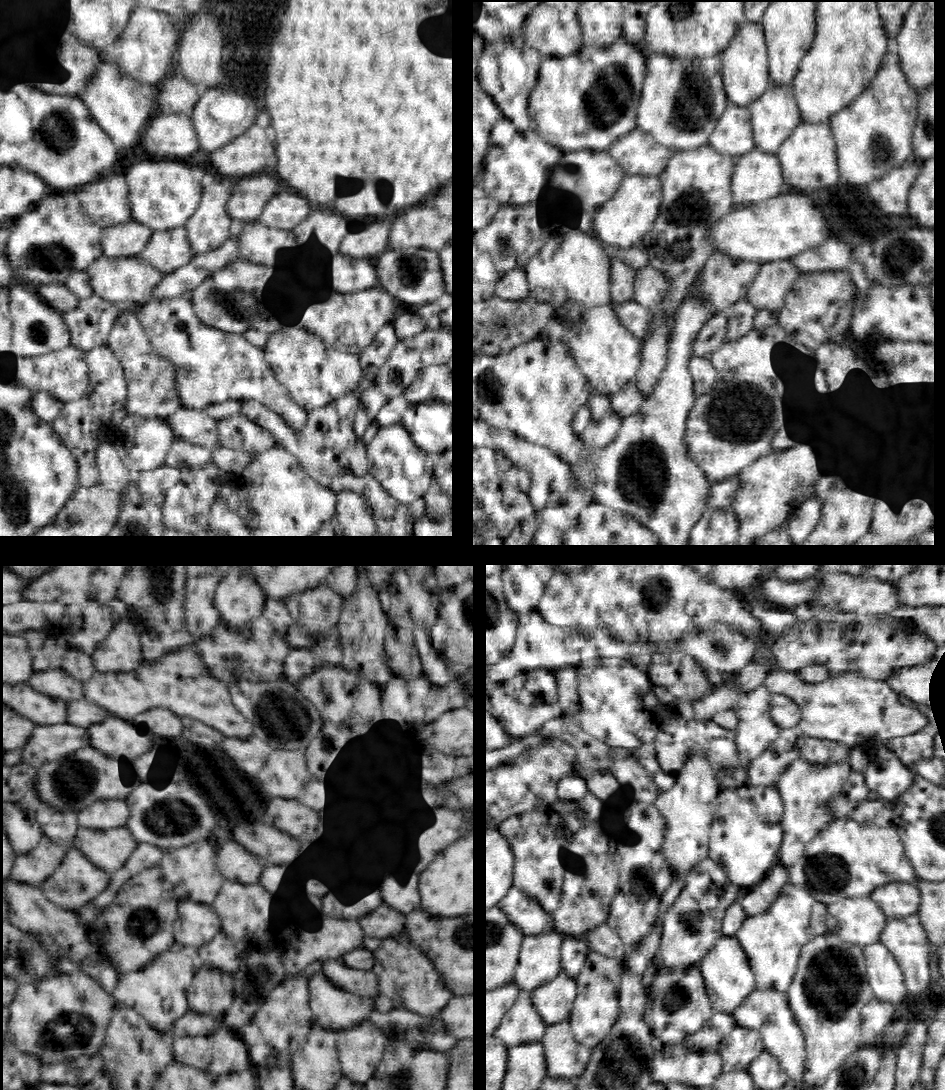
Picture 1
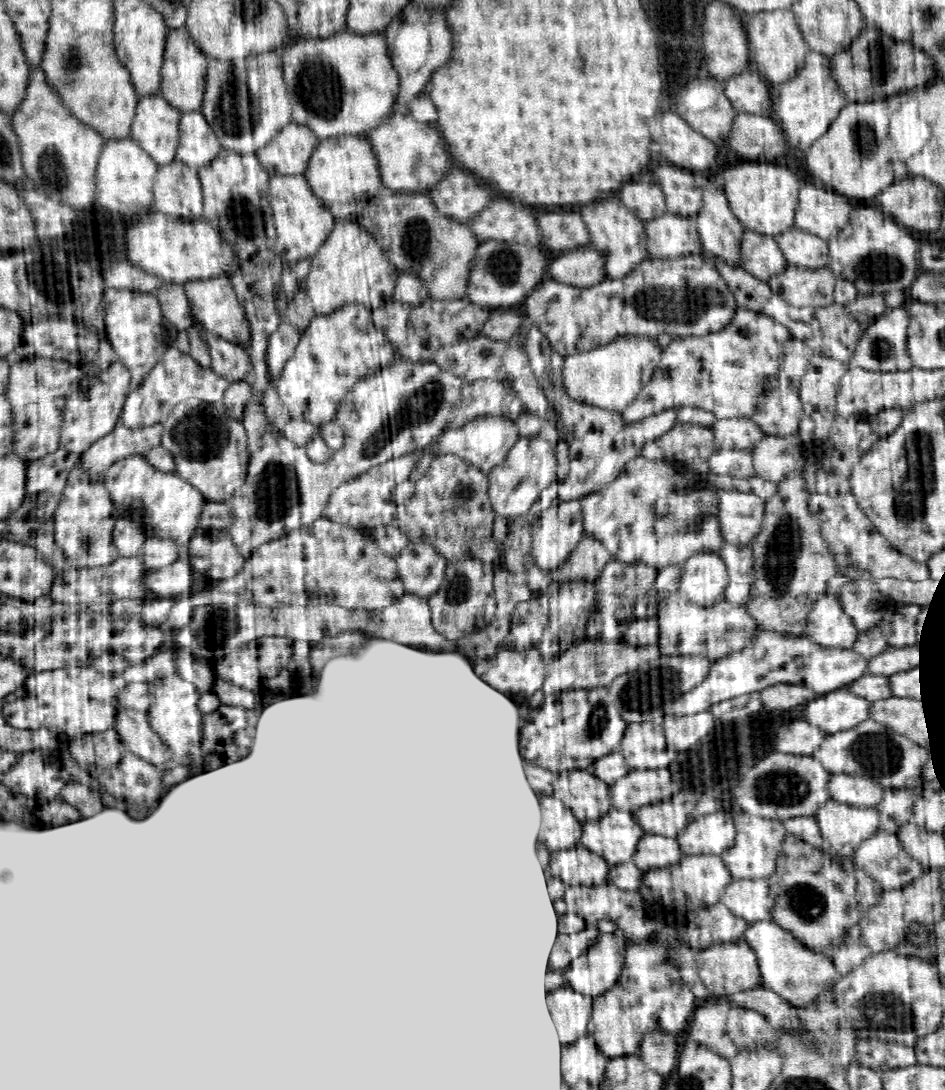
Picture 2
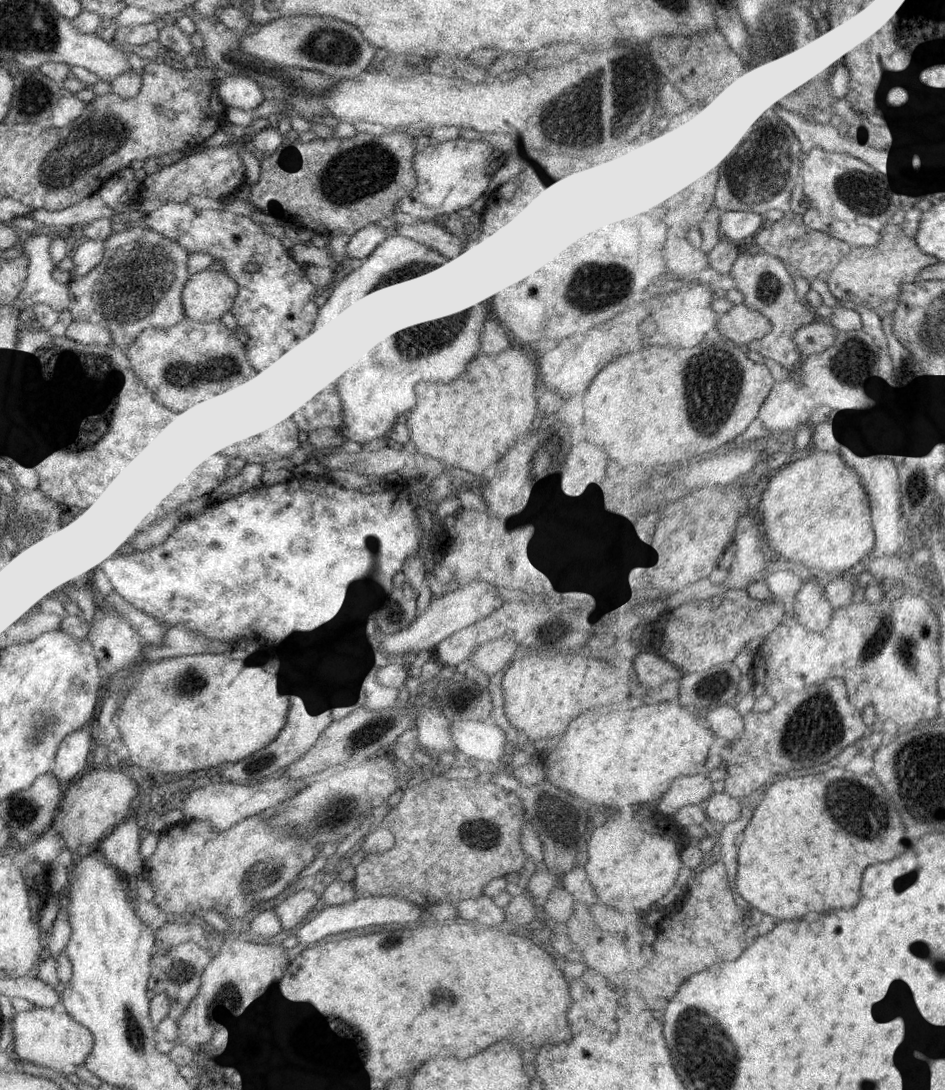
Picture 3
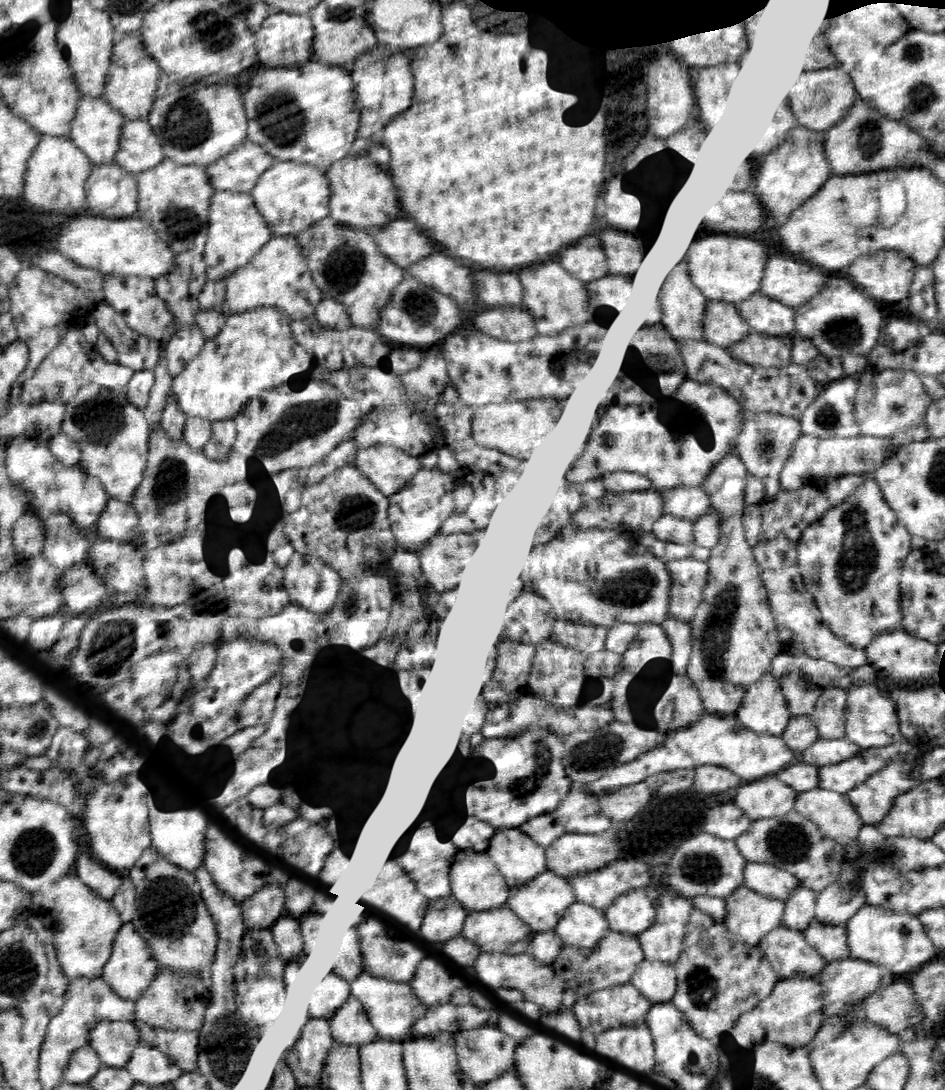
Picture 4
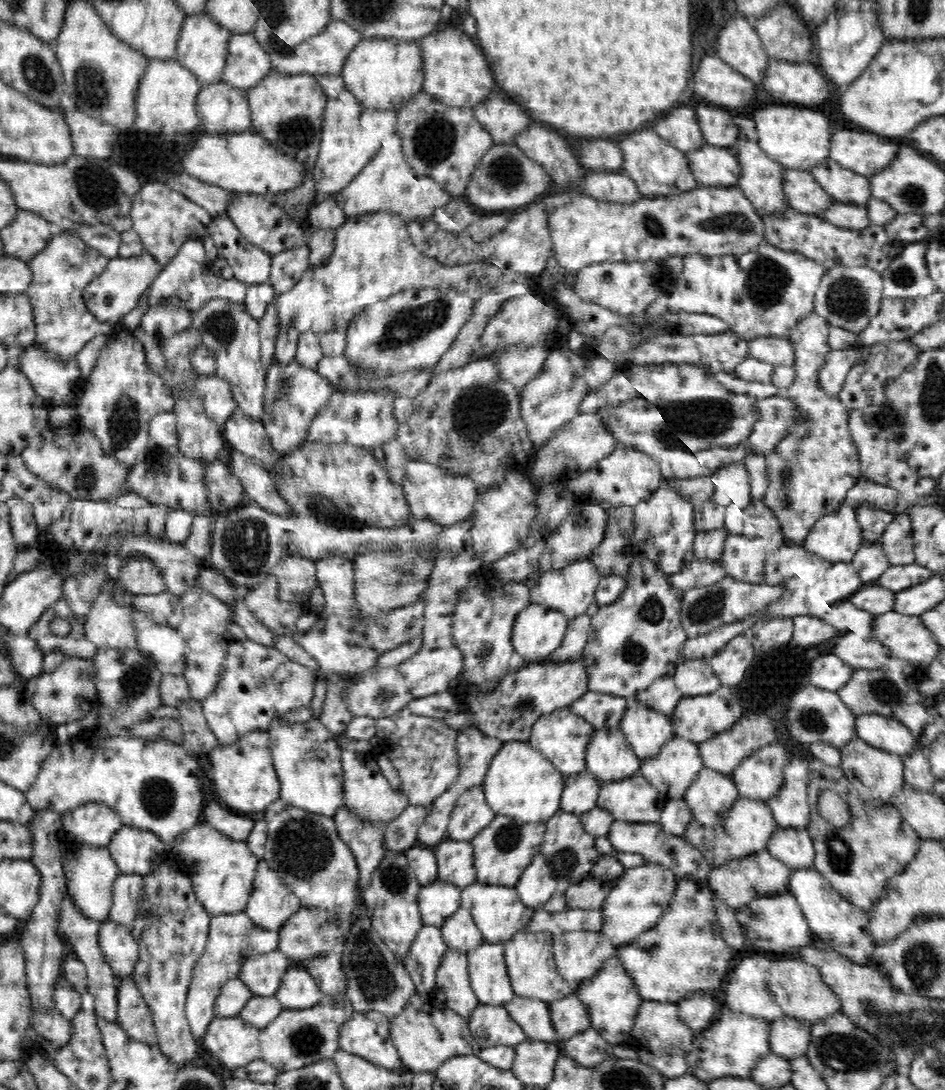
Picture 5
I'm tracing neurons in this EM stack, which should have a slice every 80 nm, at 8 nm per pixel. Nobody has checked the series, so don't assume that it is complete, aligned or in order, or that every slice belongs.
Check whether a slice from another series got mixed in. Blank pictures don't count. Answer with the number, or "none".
3

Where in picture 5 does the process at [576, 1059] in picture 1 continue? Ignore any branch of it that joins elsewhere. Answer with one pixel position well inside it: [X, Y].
[424, 957]

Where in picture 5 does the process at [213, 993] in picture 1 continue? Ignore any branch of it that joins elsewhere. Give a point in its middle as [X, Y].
[777, 923]

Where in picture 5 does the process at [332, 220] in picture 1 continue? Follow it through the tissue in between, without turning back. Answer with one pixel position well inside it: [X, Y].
[659, 169]

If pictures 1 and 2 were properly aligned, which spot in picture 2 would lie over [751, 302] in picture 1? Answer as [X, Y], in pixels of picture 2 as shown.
[188, 326]

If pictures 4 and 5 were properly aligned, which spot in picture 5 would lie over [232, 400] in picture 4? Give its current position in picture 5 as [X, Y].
[341, 313]

